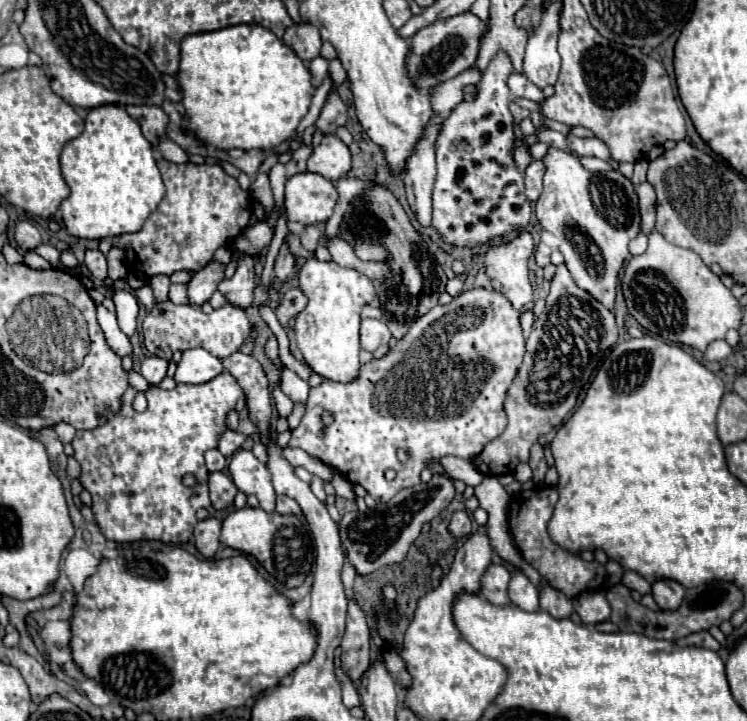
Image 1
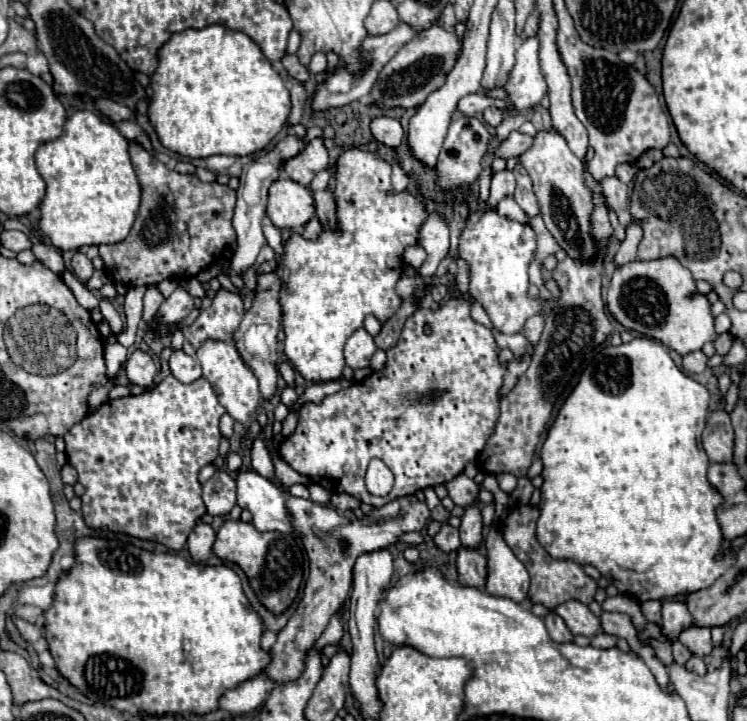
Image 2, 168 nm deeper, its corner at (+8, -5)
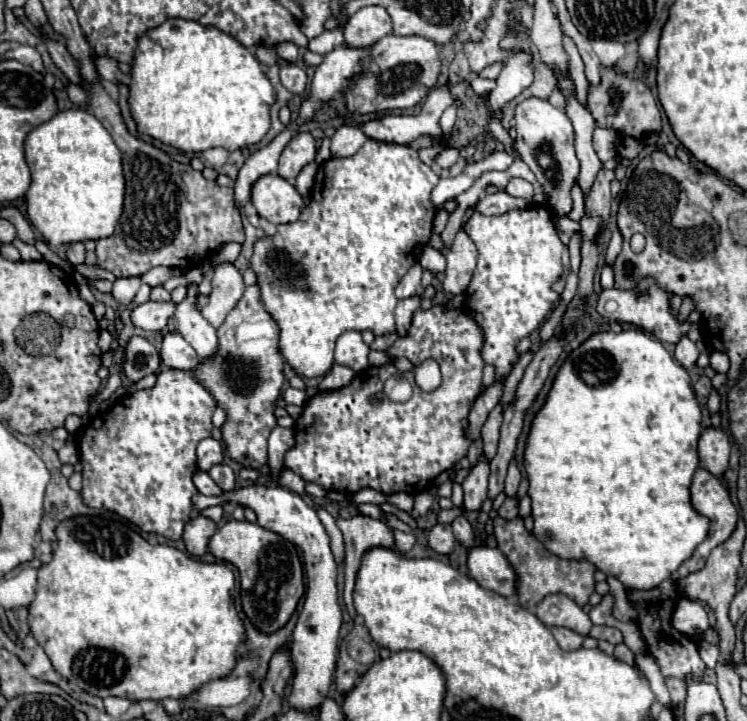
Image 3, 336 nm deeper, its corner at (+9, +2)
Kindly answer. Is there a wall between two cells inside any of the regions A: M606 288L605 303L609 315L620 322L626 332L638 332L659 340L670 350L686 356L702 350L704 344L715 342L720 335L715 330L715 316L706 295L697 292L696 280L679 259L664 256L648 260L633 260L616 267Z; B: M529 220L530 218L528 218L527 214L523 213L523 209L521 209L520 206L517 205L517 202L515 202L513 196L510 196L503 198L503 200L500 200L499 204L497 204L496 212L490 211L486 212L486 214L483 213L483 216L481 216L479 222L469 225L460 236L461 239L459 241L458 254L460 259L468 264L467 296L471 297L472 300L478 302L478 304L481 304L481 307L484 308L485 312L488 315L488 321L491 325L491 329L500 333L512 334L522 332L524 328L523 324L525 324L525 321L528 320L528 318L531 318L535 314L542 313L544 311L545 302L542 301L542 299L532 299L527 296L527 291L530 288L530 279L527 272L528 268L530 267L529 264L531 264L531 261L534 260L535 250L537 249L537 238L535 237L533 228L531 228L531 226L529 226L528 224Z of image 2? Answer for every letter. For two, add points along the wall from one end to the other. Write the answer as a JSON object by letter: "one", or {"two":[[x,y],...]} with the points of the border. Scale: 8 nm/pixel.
{"A":"one","B":{"two":[[496,212],[510,219],[527,223]]}}

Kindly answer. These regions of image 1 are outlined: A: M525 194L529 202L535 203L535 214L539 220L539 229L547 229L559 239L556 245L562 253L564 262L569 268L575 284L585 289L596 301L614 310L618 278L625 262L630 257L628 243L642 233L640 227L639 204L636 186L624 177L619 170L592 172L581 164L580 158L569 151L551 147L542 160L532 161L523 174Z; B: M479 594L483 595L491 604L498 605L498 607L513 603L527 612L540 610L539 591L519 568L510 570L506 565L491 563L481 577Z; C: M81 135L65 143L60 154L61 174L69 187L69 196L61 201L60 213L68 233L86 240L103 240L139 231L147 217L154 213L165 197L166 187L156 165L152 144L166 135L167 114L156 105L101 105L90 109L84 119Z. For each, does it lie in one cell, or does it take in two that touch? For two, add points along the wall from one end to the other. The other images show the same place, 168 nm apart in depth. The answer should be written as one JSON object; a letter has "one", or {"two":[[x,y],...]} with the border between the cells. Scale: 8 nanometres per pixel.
{"A":{"two":[[542,159],[545,170],[542,178],[541,192],[535,203]]},"B":{"two":[[511,570],[506,589],[510,602]]},"C":{"two":[[124,106],[123,108],[138,123],[140,131],[151,144]]}}

